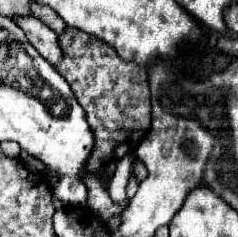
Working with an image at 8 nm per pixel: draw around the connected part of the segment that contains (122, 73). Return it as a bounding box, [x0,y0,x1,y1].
[55,28,151,174]

